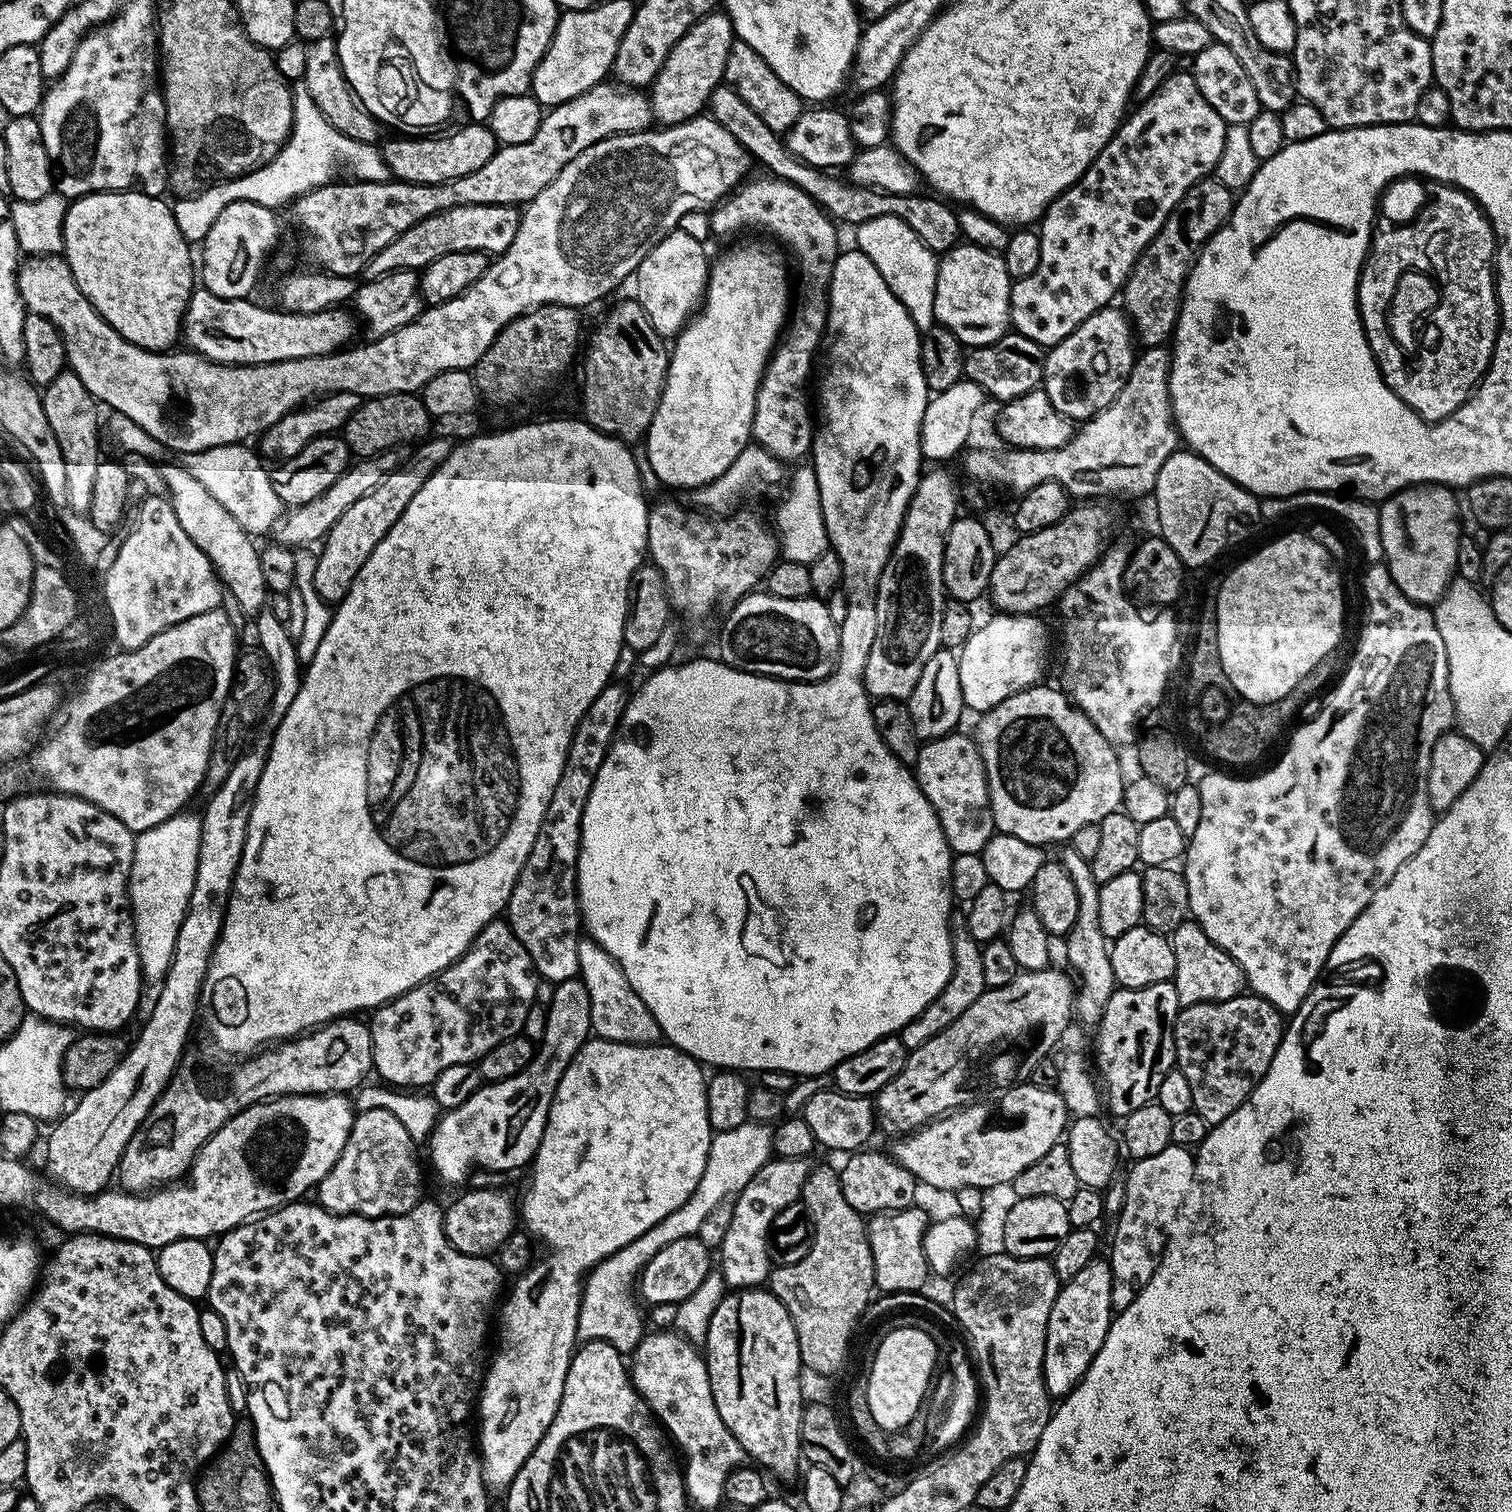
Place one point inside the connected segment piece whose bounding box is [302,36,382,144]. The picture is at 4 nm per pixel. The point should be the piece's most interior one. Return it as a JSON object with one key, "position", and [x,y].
{"position":[324,77]}

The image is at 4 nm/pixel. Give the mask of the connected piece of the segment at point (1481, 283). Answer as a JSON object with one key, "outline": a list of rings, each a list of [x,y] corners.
{"outline":[[[1450,186],[1438,191],[1434,200],[1417,214],[1414,222],[1393,226],[1388,220],[1379,221],[1373,229],[1372,242],[1369,244],[1372,258],[1362,266],[1406,268],[1408,271],[1414,271],[1416,266],[1418,272],[1422,268],[1436,268],[1436,277],[1440,276],[1440,301],[1419,333],[1419,351],[1414,356],[1416,362],[1412,362],[1414,360],[1398,346],[1388,328],[1384,330],[1384,340],[1380,340],[1380,354],[1378,350],[1372,353],[1388,388],[1400,400],[1407,402],[1423,420],[1429,422],[1445,420],[1475,393],[1492,360],[1496,333],[1500,326],[1500,306],[1496,303],[1494,279],[1496,236],[1493,234],[1493,226],[1481,206],[1468,193]]]}

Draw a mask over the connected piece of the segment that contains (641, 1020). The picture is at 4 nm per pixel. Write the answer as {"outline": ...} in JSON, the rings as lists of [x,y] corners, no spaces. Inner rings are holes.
{"outline":[[[592,938],[581,939],[578,946],[580,959],[579,979],[584,979],[586,999],[590,1002],[590,1010],[586,1017],[597,1037],[610,1042],[626,1042],[627,1044],[658,1044],[662,1033],[654,1014],[646,1010],[646,1002],[634,994],[634,986],[626,982],[626,974],[622,974],[620,964],[613,956]]]}

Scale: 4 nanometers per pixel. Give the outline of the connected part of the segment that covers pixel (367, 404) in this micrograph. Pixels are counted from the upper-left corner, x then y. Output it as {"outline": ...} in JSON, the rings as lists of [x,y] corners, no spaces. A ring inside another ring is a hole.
{"outline":[[[415,392],[382,394],[365,399],[346,421],[342,435],[353,457],[376,456],[391,448],[415,445],[433,431],[434,417],[428,413],[423,399]]]}

